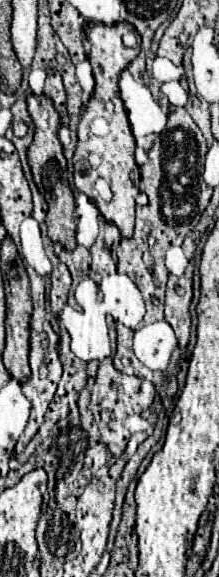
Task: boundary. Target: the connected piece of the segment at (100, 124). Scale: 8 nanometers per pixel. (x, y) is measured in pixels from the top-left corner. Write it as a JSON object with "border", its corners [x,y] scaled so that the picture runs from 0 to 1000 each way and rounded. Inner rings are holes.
{"border":[[[411,38],[393,66],[411,73],[411,111],[429,121],[429,163],[384,184],[374,205],[356,211],[356,250],[338,263],[338,322],[347,329],[384,333],[411,347],[438,350],[466,374],[530,388],[557,402],[557,409],[603,409],[612,402],[612,347],[639,336],[630,322],[603,312],[603,298],[630,291],[612,277],[612,239],[594,229],[594,211],[575,201],[575,187],[539,163],[539,135],[566,114],[630,97],[639,83],[584,83],[557,73],[557,59],[612,52],[584,38],[530,38],[530,42],[466,42],[466,38]],[[466,305],[493,312],[511,326],[511,347],[466,347],[447,333],[429,329],[429,312]]]}

